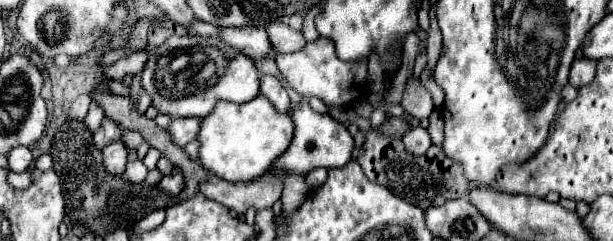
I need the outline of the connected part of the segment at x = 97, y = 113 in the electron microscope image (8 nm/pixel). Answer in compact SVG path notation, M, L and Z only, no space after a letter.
M91 103L91 109L89 109L87 117L85 117L85 123L87 123L89 131L97 131L97 127L101 125L101 119L103 119L103 117L105 117L103 109L101 109L97 103Z

